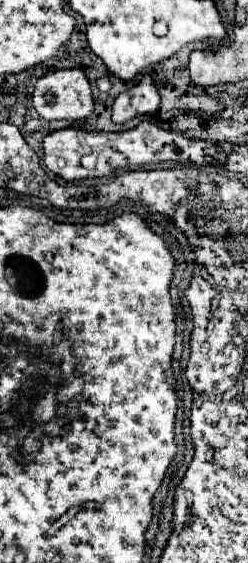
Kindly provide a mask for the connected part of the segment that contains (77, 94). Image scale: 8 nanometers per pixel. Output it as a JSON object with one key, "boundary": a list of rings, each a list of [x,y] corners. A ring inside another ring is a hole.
{"boundary":[[[55,70],[37,80],[33,90],[33,106],[43,120],[85,120],[93,114],[95,98],[83,70]]]}

